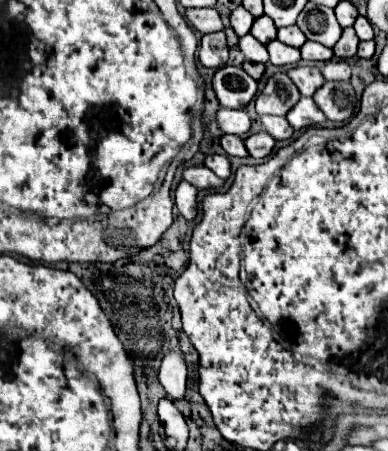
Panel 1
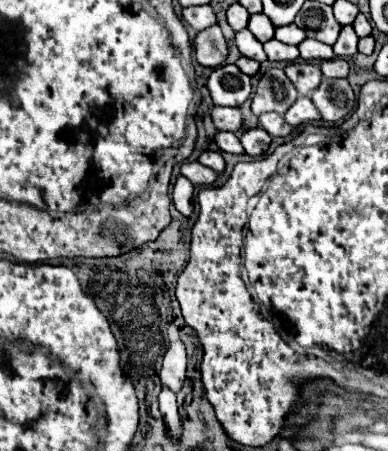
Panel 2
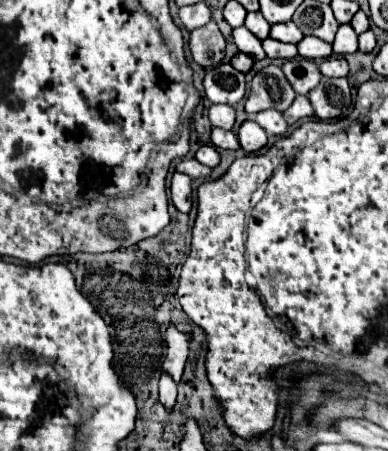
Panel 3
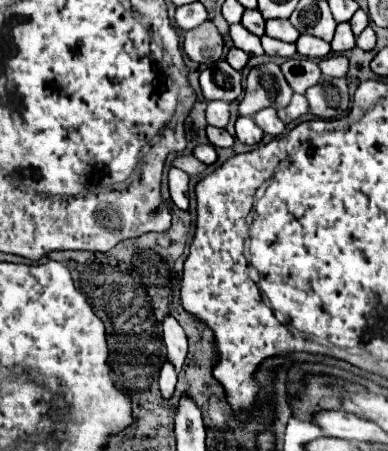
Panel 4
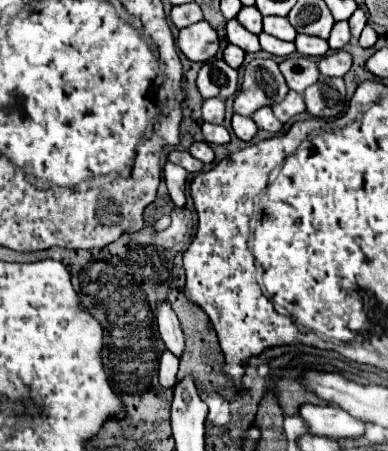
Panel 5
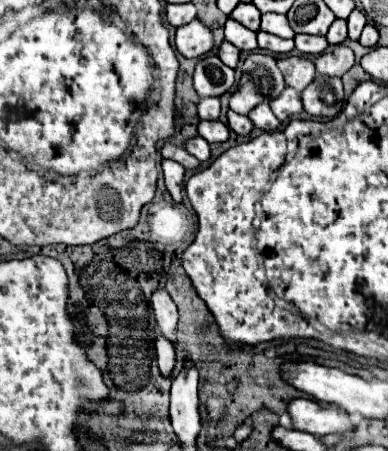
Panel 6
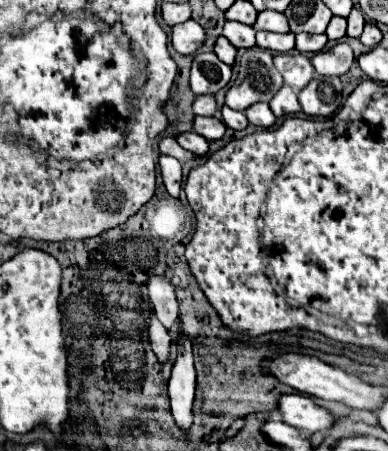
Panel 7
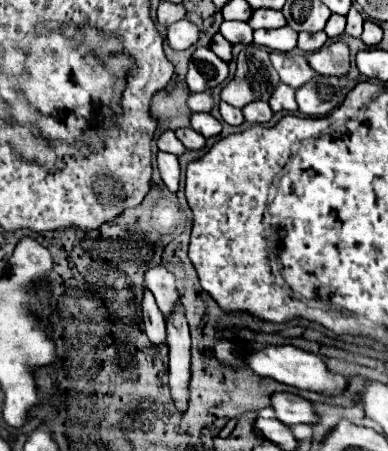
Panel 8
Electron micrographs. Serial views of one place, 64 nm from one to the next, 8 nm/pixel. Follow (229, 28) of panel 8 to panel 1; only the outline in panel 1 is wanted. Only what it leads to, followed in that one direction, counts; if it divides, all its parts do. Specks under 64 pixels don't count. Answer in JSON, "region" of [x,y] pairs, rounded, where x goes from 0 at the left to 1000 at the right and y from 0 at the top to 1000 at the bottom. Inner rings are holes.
{"region":[[[649,75],[639,80],[624,80],[619,93],[613,93],[613,106],[624,111],[624,120],[634,124],[634,133],[644,137],[691,137],[691,115],[686,115],[686,102],[670,98]]]}

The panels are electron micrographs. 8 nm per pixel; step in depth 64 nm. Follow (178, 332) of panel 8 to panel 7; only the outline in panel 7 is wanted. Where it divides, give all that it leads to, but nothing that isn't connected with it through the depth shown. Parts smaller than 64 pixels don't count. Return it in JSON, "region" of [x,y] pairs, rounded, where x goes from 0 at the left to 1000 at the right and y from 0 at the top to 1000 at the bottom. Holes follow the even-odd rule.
{"region":[[[464,745],[459,794],[443,816],[433,874],[438,874],[438,896],[443,896],[438,914],[448,922],[454,945],[474,962],[485,962],[490,945],[500,940],[500,927],[495,927],[500,869],[505,869],[505,820],[495,803],[495,772],[490,772],[490,754]]]}

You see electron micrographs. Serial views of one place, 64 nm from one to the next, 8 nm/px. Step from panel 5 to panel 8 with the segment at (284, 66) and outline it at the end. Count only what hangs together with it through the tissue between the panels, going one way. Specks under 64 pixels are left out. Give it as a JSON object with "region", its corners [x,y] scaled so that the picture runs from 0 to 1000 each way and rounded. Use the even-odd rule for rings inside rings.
{"region":[[[701,115],[696,133],[722,164],[722,177],[758,200],[784,191],[814,160],[804,160],[804,146],[789,137],[789,129],[773,115]]]}

